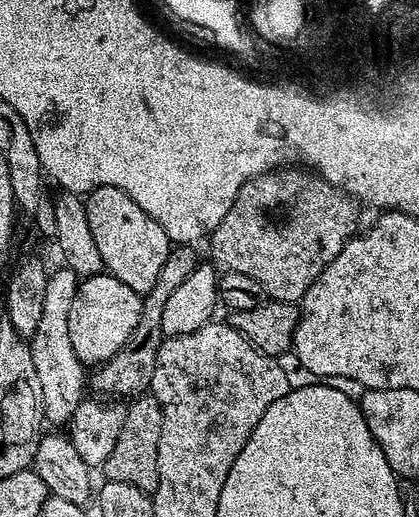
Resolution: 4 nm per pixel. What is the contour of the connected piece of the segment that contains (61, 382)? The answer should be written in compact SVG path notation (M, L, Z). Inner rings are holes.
M65 266L52 270L46 284L45 301L36 332L29 339L32 364L40 379L41 400L44 404L46 422L67 425L86 392L86 372L73 351L69 339L68 315L78 291L79 278Z

